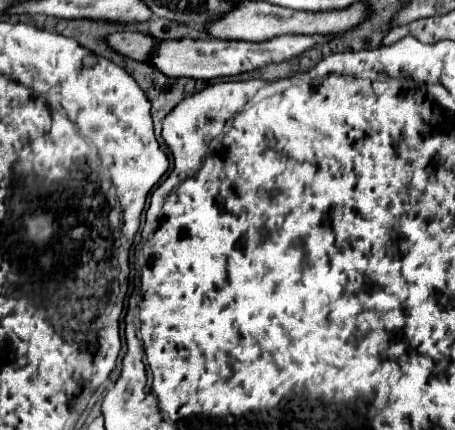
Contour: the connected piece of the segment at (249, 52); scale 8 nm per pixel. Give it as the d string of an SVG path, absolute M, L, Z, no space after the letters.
M282 35L276 39L248 43L248 41L220 41L220 39L164 39L158 41L152 49L148 63L160 69L168 77L192 77L192 79L214 79L214 77L230 77L240 75L268 63L280 63L294 55L300 55L314 47L316 43L324 43L332 39L330 35Z

